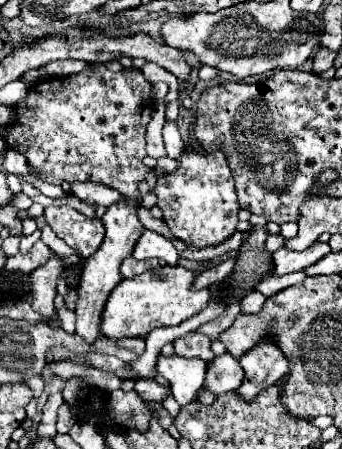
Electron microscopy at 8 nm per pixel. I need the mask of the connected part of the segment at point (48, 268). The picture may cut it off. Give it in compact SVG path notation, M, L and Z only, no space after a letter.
M52 252L50 260L36 268L34 272L30 272L30 294L32 294L32 308L40 314L40 316L54 316L56 308L54 308L54 298L56 298L56 284L60 274L64 272L64 260Z

